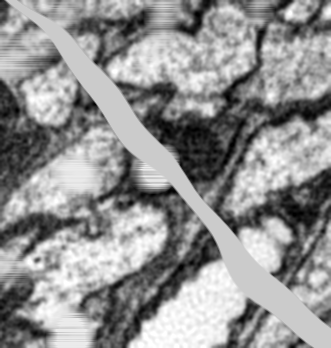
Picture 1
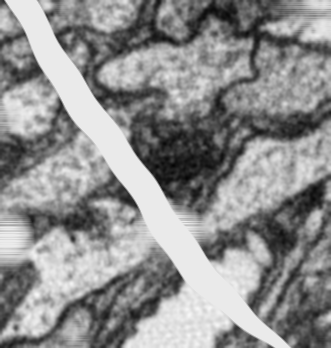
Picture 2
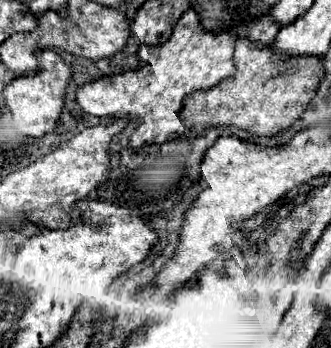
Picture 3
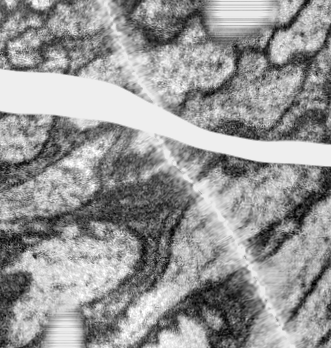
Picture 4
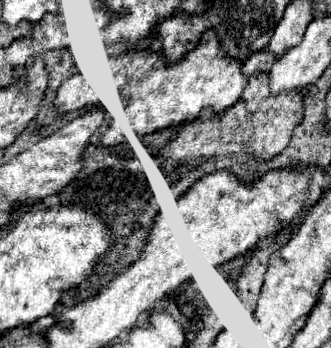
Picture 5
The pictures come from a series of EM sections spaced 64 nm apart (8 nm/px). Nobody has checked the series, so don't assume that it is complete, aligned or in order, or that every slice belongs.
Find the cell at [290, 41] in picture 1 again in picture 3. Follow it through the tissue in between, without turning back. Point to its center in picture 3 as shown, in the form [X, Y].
[263, 99]

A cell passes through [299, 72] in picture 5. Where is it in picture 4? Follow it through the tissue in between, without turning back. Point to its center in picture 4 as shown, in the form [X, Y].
[305, 37]

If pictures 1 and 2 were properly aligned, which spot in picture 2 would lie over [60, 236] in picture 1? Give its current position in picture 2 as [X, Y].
[65, 229]

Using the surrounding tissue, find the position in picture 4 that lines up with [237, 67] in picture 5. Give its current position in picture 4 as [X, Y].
[222, 58]

